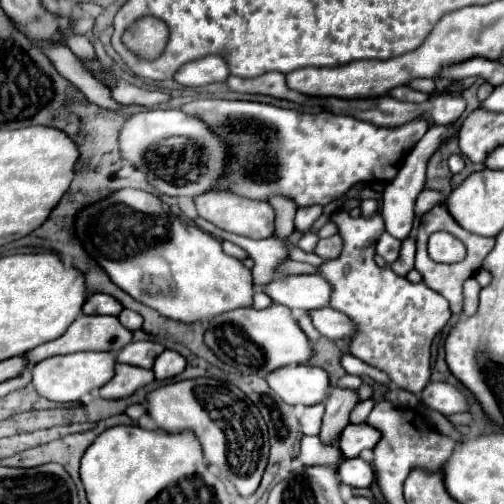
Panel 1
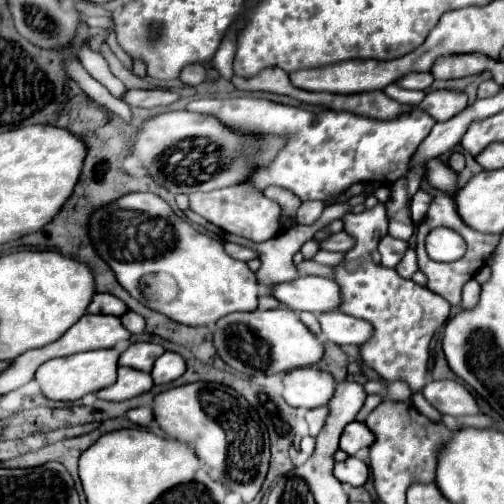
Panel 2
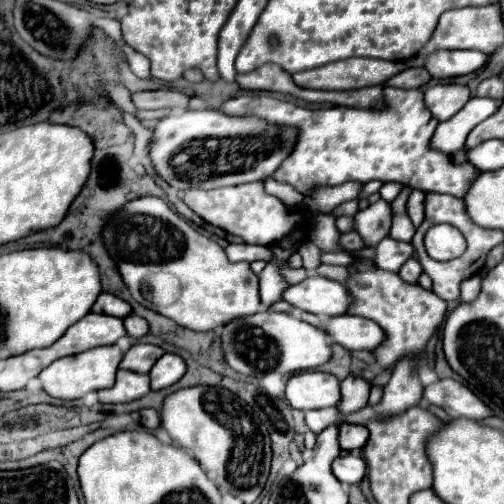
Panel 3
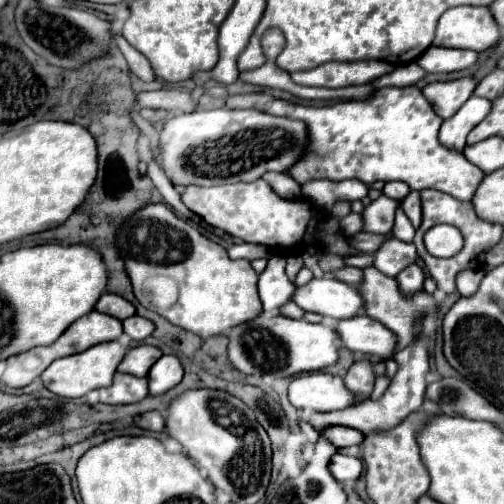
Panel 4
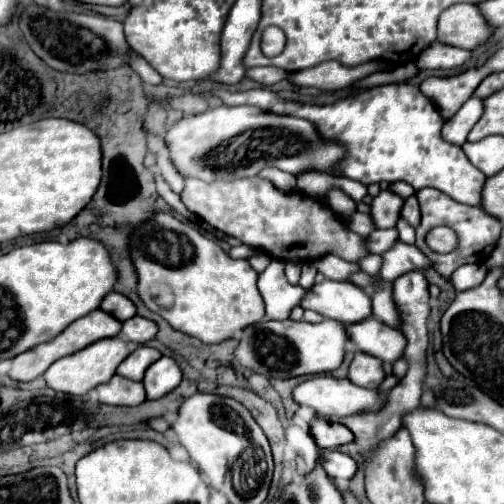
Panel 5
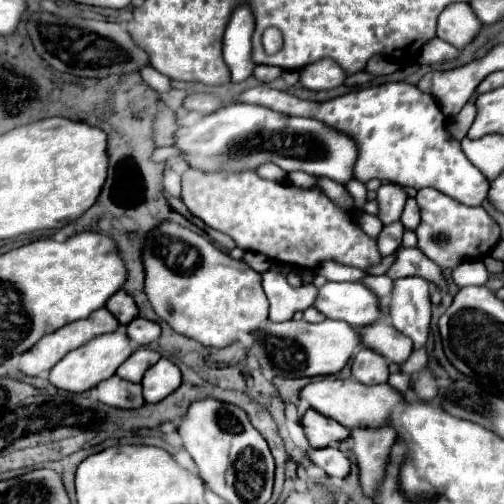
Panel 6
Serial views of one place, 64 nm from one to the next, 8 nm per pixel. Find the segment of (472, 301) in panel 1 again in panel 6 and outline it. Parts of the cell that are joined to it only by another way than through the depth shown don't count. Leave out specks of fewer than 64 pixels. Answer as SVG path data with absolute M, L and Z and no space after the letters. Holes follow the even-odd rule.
M470 260L468 264L462 262L458 264L458 268L452 272L454 282L462 288L462 286L482 286L488 280L488 272L484 268L484 264L480 260Z

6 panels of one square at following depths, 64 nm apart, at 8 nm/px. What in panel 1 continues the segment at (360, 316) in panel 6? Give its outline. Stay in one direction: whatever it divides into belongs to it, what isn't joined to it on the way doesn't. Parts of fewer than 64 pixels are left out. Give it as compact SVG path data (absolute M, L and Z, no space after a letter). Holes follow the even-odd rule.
M302 274L302 276L286 276L276 278L264 292L276 302L284 304L290 310L316 310L326 308L332 296L332 286L318 274Z

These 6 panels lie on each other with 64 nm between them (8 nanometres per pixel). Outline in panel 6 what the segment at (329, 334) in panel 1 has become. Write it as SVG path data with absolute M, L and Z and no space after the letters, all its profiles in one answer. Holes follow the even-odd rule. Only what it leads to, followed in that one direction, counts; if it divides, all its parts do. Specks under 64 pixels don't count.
M376 322L360 328L360 336L362 346L380 352L386 360L396 364L404 364L414 350L412 340L408 340L408 336L404 336L402 332L396 332L396 328L386 322Z

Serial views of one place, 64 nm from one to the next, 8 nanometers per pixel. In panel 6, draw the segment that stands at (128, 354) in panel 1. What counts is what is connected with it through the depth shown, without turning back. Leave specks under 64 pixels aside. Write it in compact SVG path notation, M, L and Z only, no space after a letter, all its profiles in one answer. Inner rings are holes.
M138 348L118 370L116 374L124 380L130 380L130 382L140 382L144 372L154 366L156 362L160 360L160 354L156 350L150 350L150 348Z

